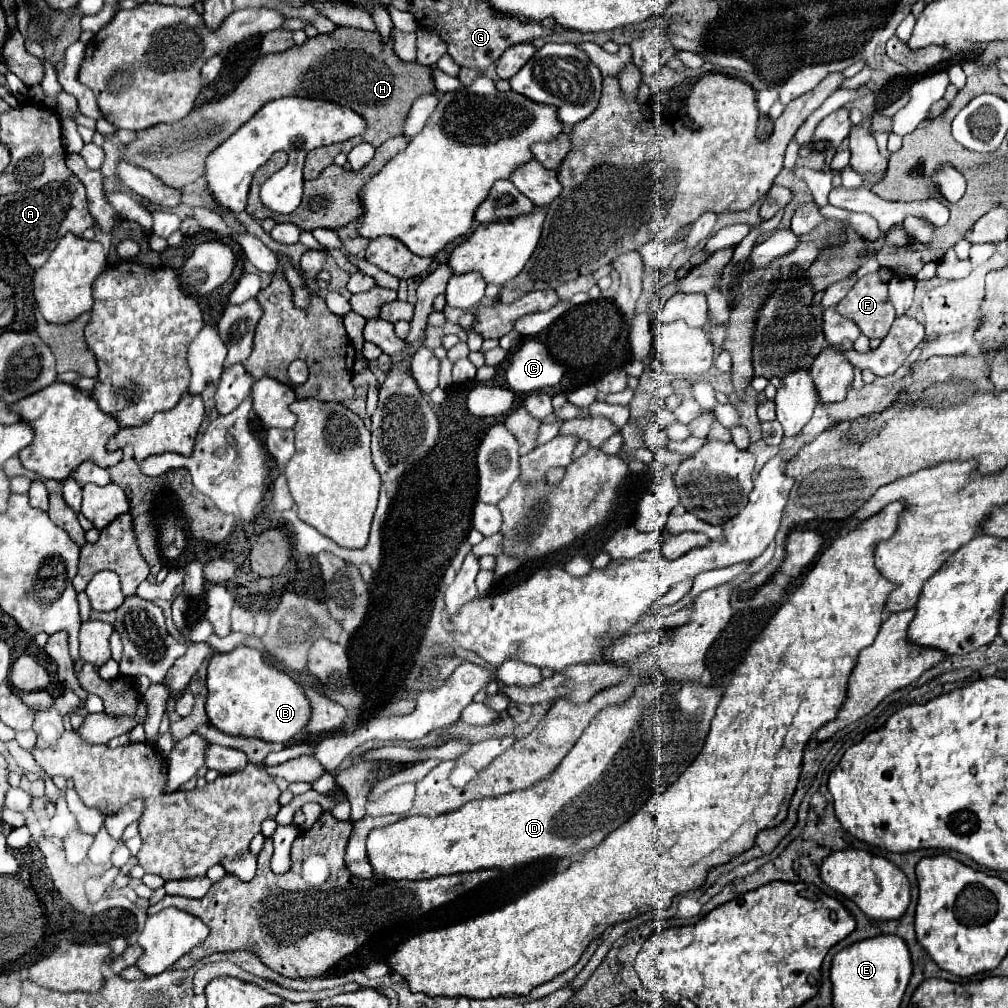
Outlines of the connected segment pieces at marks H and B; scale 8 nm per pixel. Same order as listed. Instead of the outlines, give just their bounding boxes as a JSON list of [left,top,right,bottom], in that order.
[[121,27,441,189],[207,645,311,743]]

